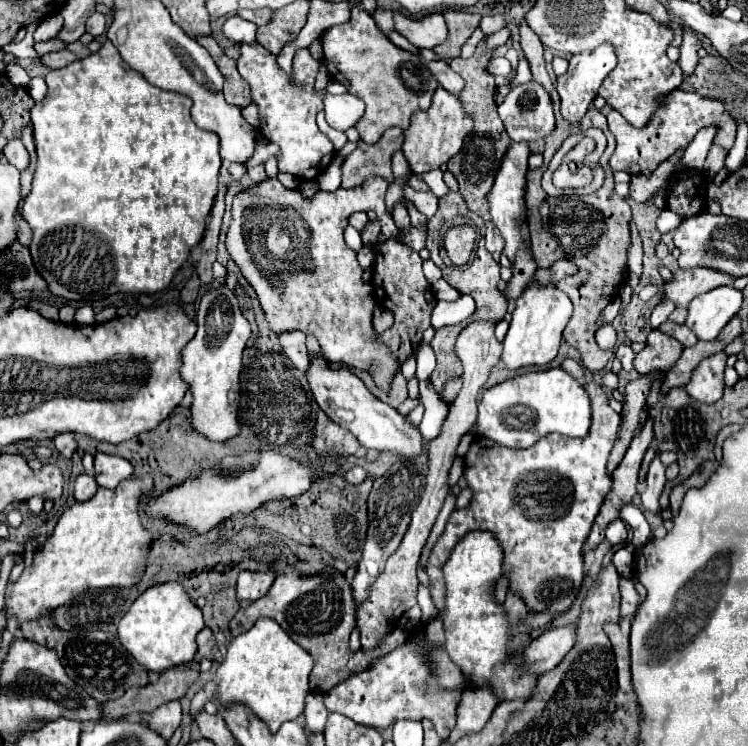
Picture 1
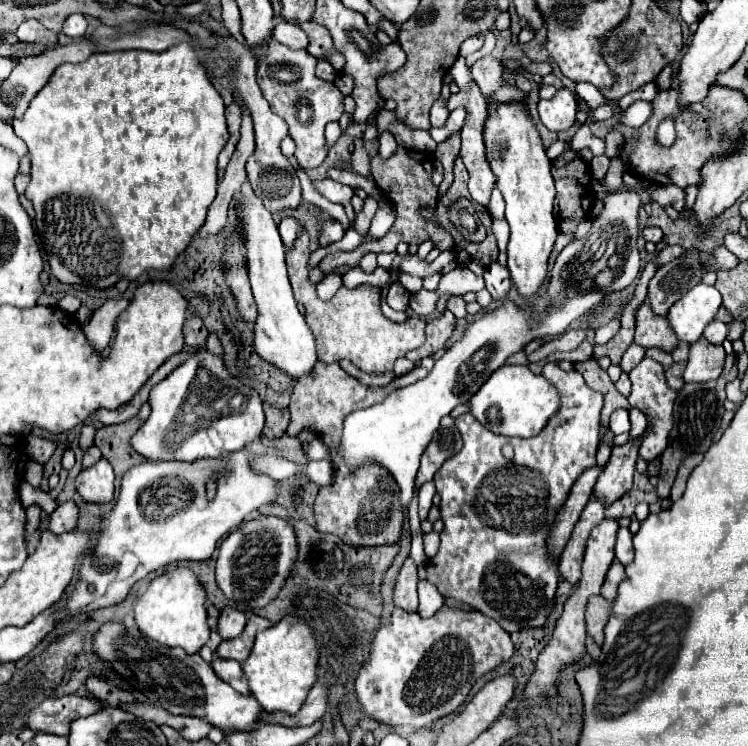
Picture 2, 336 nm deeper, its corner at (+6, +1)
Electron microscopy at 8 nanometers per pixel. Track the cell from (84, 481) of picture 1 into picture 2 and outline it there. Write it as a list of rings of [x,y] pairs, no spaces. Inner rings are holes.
[[[64,502],[60,504],[52,514],[48,522],[48,530],[54,534],[64,534],[76,528],[78,522],[78,508],[74,502]]]

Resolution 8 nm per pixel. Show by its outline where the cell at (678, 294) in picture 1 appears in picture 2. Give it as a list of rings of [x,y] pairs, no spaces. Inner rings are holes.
[[[646,302],[636,312],[634,342],[642,348],[660,348],[664,352],[674,352],[678,348],[676,334],[672,332],[668,320],[654,316]]]

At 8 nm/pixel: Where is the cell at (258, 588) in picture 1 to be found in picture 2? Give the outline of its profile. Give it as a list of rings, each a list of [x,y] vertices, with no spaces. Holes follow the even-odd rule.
[[[226,606],[218,618],[218,634],[222,636],[222,640],[232,640],[236,636],[240,636],[240,632],[246,626],[246,618],[240,610]]]

